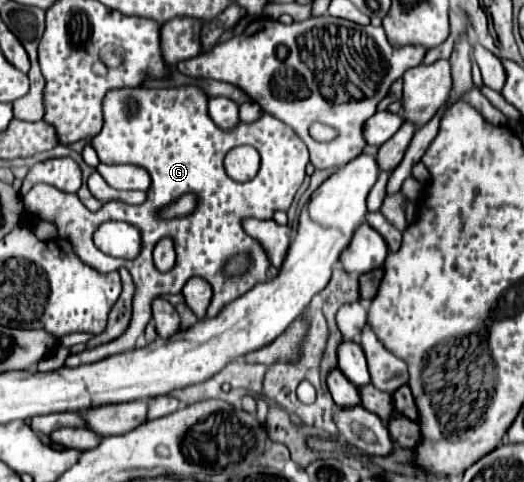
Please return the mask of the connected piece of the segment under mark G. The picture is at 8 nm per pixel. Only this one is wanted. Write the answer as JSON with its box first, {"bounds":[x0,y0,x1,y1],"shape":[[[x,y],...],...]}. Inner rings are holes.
{"bounds":[24,85,308,367],"shape":[[[182,85],[174,89],[112,89],[102,101],[102,113],[104,127],[92,139],[92,147],[96,149],[102,163],[130,163],[144,167],[150,175],[146,201],[141,205],[110,201],[102,203],[102,207],[92,213],[80,203],[76,195],[66,195],[50,185],[36,185],[30,191],[30,197],[24,197],[24,207],[30,213],[40,215],[40,219],[56,223],[58,235],[72,241],[78,257],[84,263],[100,273],[110,273],[126,267],[136,285],[134,315],[126,333],[106,345],[98,345],[96,349],[86,349],[82,353],[70,355],[66,359],[66,367],[94,363],[104,357],[134,349],[138,337],[144,333],[144,327],[150,321],[152,299],[158,295],[180,293],[188,277],[202,277],[212,285],[214,297],[206,313],[210,318],[216,317],[224,305],[250,291],[256,283],[266,281],[266,269],[270,267],[270,261],[262,247],[252,237],[242,233],[242,219],[272,219],[274,211],[286,211],[306,177],[308,165],[306,143],[294,133],[294,129],[268,113],[264,113],[250,125],[240,123],[234,131],[222,131],[220,127],[216,127],[208,115],[208,95],[196,85]],[[132,97],[138,101],[138,113],[134,117],[128,117],[126,103]],[[238,145],[252,145],[262,157],[258,177],[246,183],[232,181],[224,171],[226,153]],[[184,193],[198,195],[198,207],[194,213],[170,221],[156,217],[158,209],[176,201]],[[104,221],[126,221],[142,231],[142,249],[136,259],[116,259],[102,255],[102,251],[94,247],[92,233]],[[164,237],[170,237],[174,241],[176,251],[176,265],[168,273],[160,273],[152,263],[152,249]],[[236,253],[246,253],[252,259],[250,269],[242,277],[226,277],[226,261],[230,261],[230,257],[236,257]]]}

